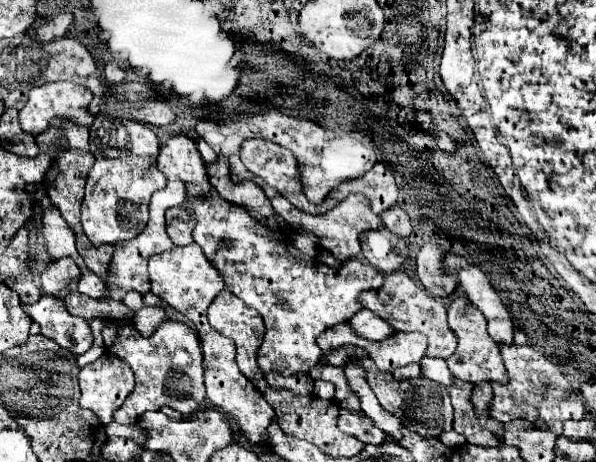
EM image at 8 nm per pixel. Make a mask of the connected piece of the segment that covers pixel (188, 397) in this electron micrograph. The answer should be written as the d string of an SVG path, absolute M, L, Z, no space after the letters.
M113 320L103 328L103 340L109 352L125 360L135 372L135 388L131 396L123 402L119 412L115 412L115 422L133 424L143 412L159 410L161 406L171 406L181 414L189 416L203 408L205 404L205 384L203 384L203 354L199 346L197 332L183 322L163 320L151 338L143 338L131 320Z

